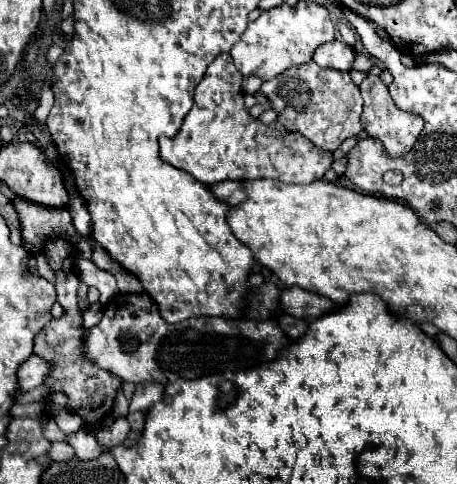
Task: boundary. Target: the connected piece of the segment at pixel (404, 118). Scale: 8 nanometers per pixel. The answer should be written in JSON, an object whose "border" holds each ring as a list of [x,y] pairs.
{"border":[[[369,73],[369,75],[365,77],[365,81],[359,85],[359,89],[361,89],[363,101],[365,101],[365,103],[363,103],[361,125],[363,125],[363,129],[367,131],[367,135],[373,137],[373,139],[377,139],[377,141],[381,141],[383,147],[385,147],[385,151],[387,151],[391,157],[403,157],[403,155],[407,155],[407,153],[411,151],[411,147],[415,145],[419,133],[423,131],[423,123],[425,123],[425,121],[423,121],[419,115],[411,113],[411,111],[399,109],[399,107],[393,103],[387,85],[385,85],[385,83],[381,81],[381,77],[377,77],[377,75],[371,75],[371,73]]]}

